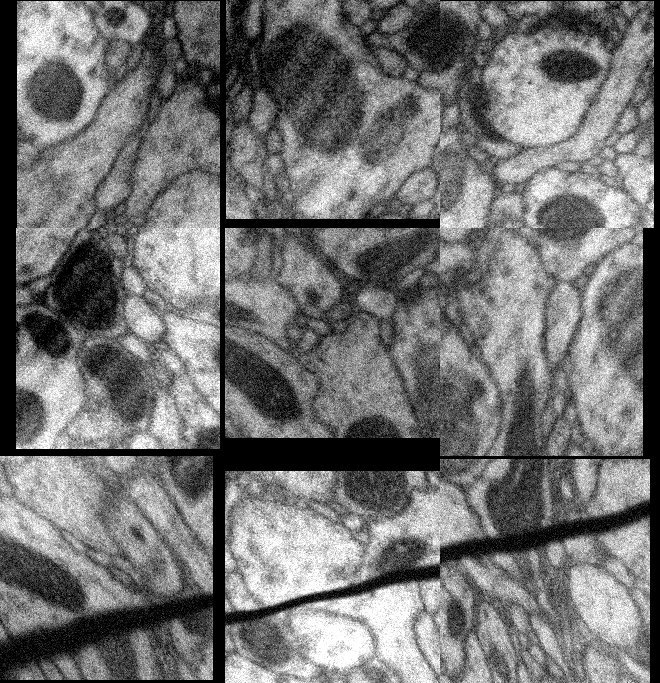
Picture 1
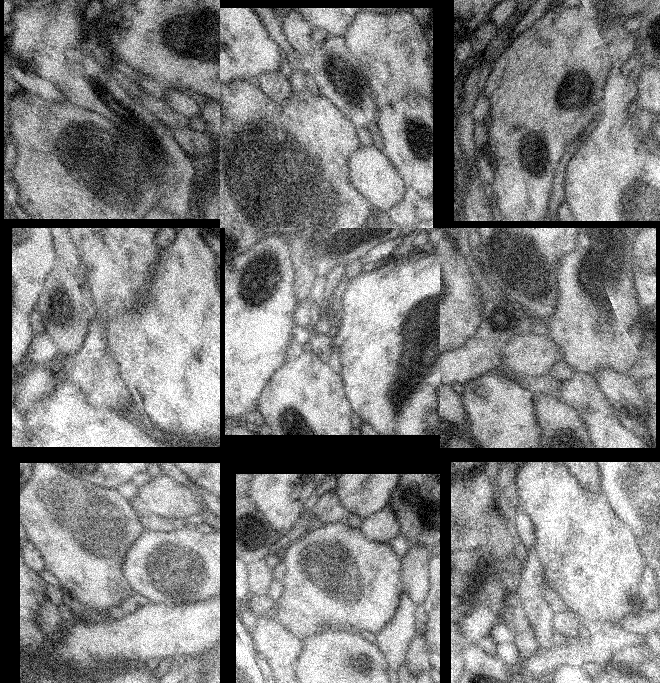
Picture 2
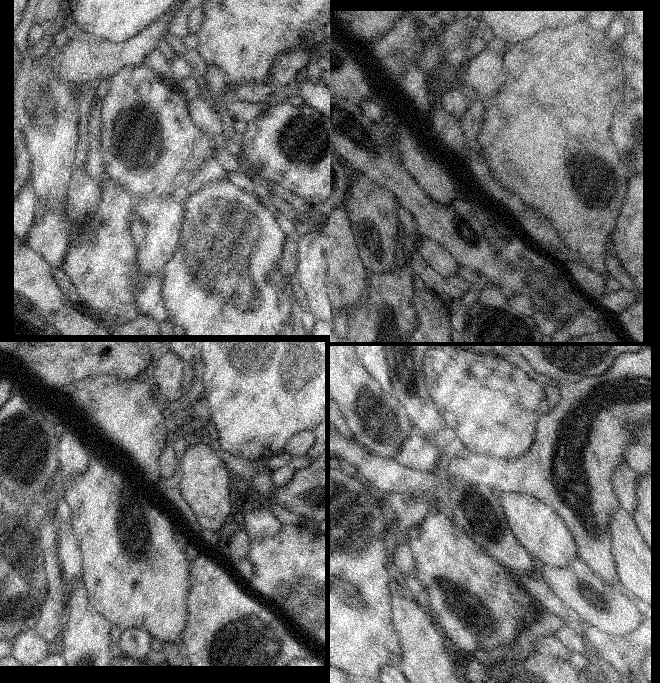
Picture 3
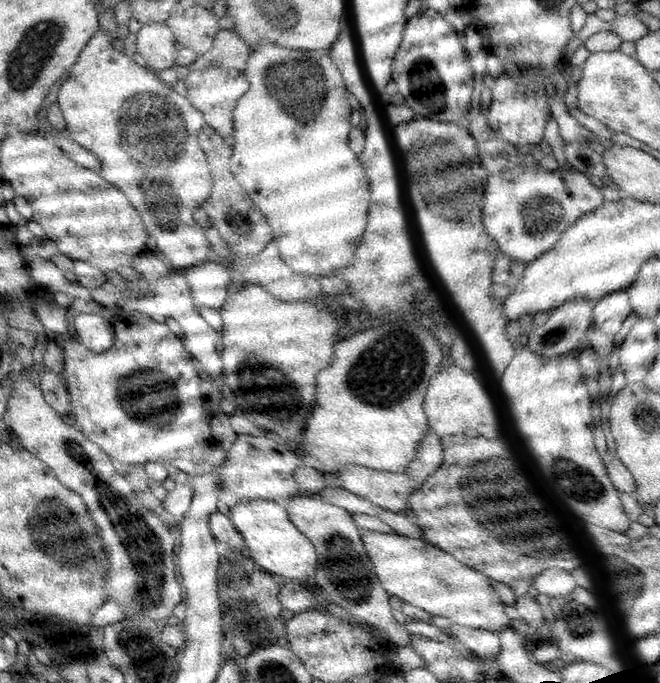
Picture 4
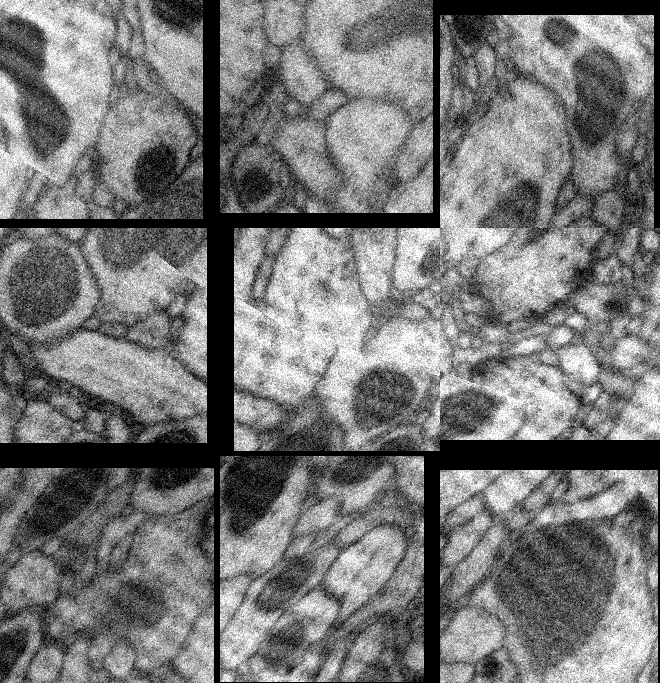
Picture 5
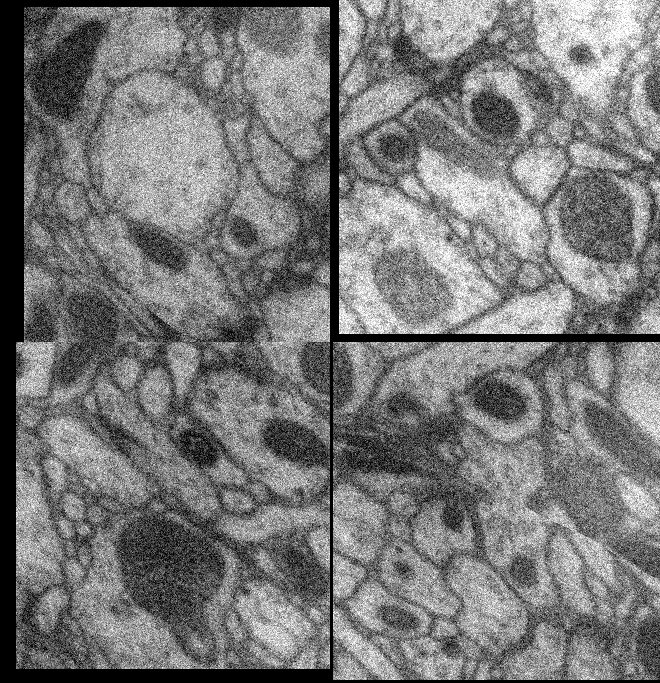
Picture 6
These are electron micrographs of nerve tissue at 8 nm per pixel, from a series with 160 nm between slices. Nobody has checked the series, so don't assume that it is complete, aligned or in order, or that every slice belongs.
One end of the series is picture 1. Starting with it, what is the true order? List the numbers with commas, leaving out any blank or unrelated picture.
1, 3, 6, 5, 2, 4

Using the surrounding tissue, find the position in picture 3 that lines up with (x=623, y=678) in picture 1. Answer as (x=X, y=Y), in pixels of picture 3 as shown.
(x=522, y=280)

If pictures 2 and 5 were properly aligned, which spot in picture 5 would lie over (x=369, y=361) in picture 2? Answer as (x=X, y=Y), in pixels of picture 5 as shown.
(x=79, y=88)

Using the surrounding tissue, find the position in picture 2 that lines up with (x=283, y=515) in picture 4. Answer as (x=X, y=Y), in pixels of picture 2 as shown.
(x=526, y=399)

